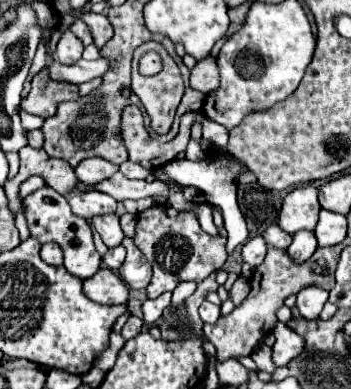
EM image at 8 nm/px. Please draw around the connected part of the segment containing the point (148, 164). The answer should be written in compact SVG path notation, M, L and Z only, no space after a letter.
M135 105L125 106L121 114L121 140L129 152L129 160L141 164L149 172L171 162L179 152L187 148L191 124L197 118L201 118L199 112L185 112L181 116L179 134L169 144L161 144L147 134L141 110Z

